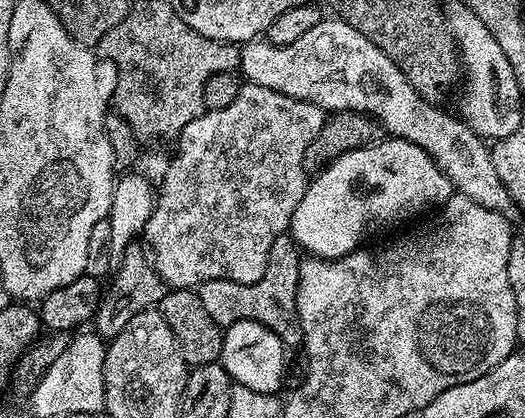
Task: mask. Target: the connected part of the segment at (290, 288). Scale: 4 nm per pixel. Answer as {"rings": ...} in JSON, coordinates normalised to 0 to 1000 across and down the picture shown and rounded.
{"rings":[[[556,565],[524,572],[524,581],[516,581],[509,639],[497,665],[476,682],[444,672],[444,691],[451,691],[451,701],[444,701],[444,720],[429,720],[429,711],[421,711],[421,720],[406,720],[406,701],[413,701],[413,691],[398,691],[394,754],[402,754],[402,763],[410,763],[410,773],[423,782],[446,778],[450,768],[491,768],[510,787],[541,799],[543,768],[556,770],[566,744],[566,679],[575,622],[570,589]]]}

